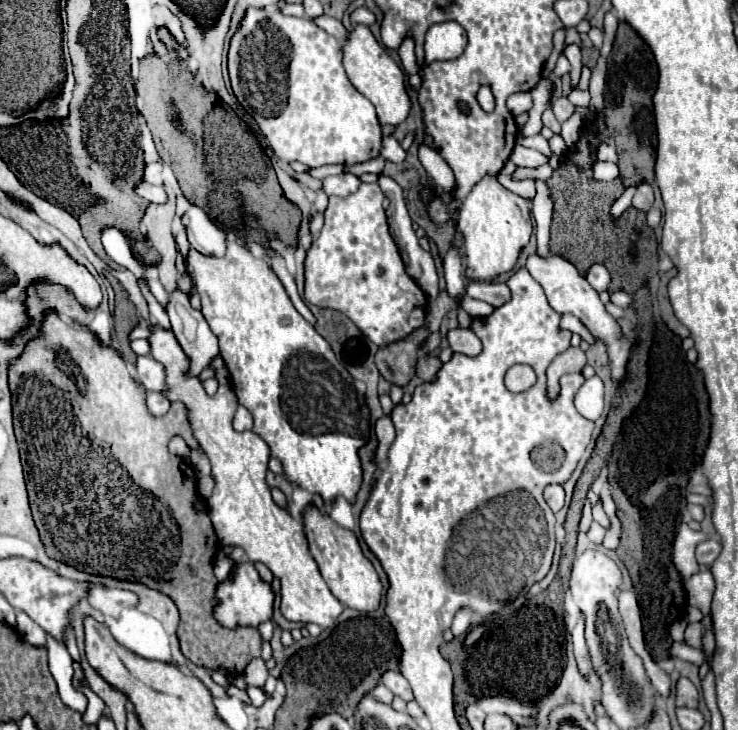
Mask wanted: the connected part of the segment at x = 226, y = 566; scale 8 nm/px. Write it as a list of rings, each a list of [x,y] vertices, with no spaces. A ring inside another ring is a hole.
[[[228,555],[222,557],[221,559],[217,559],[214,562],[213,568],[218,582],[223,581],[228,576],[233,567],[233,563],[233,559]]]

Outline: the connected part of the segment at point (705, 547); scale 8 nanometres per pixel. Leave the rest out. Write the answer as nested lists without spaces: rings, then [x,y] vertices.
[[[707,539],[707,541],[697,545],[697,553],[695,555],[697,555],[699,565],[711,565],[717,559],[719,553],[721,553],[721,543],[715,541],[715,539]]]

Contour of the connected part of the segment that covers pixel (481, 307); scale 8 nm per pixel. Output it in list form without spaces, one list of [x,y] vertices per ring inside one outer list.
[[[463,297],[461,299],[461,309],[465,309],[471,317],[477,317],[477,315],[489,315],[493,311],[493,307],[485,301],[477,301],[477,299],[471,299],[471,297]]]

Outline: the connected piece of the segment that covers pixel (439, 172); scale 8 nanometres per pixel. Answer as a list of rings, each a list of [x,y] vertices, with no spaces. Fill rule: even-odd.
[[[425,143],[419,145],[419,161],[425,167],[425,171],[431,175],[431,179],[435,181],[437,187],[449,191],[455,185],[449,165],[443,161],[443,157],[435,149],[427,147]]]

